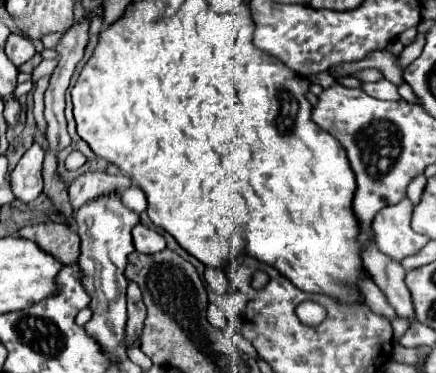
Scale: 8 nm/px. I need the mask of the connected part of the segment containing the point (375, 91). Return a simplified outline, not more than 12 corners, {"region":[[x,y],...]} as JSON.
{"region":[[384,78],[362,84],[362,90],[377,99],[401,100],[398,88]]}

